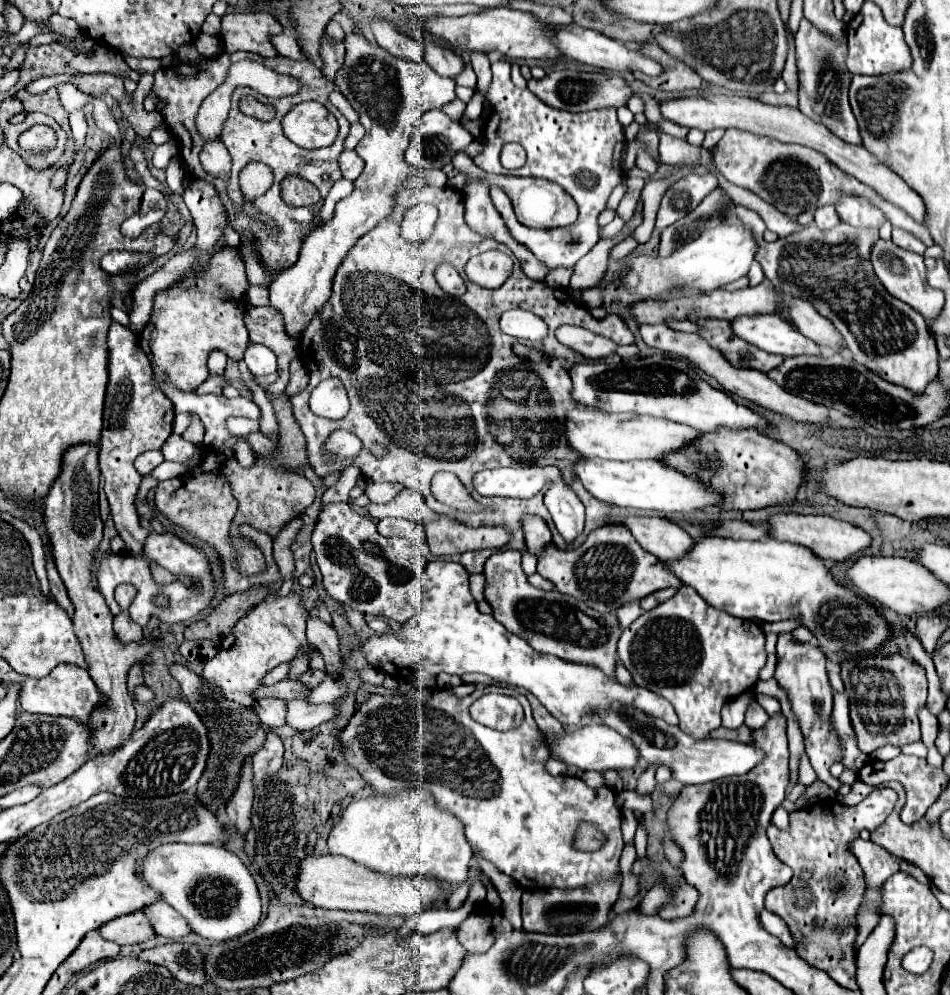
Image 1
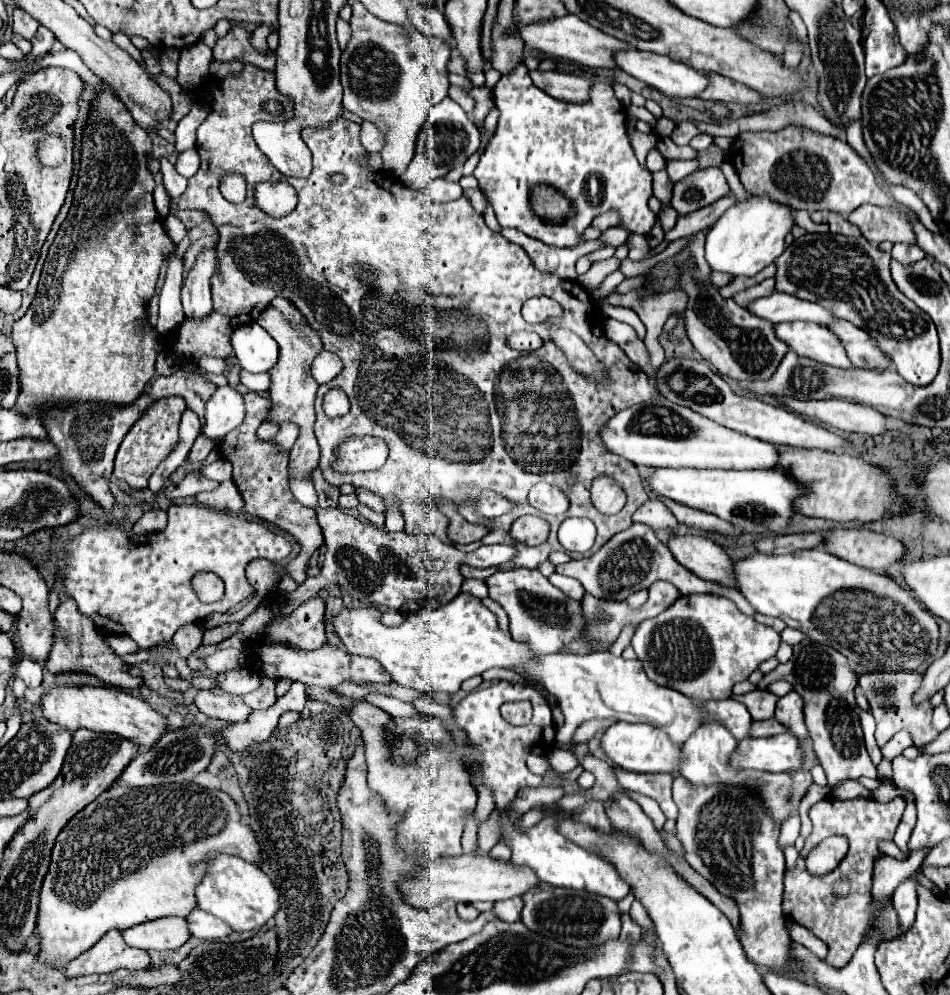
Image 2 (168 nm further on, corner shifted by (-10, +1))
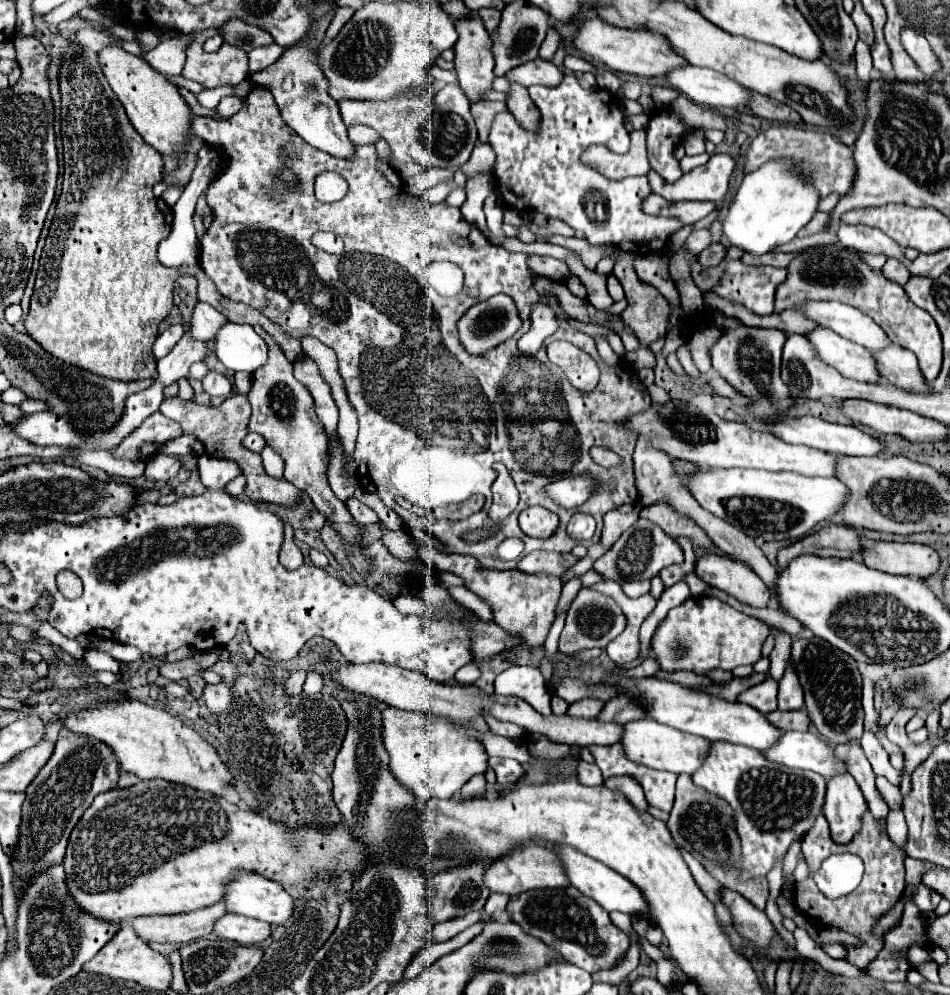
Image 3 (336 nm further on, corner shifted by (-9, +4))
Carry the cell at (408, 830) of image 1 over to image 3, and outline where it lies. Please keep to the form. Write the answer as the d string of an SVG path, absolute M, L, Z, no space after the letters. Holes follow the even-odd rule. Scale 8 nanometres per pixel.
M387 708L383 710L383 744L391 756L393 776L409 786L421 810L429 798L457 796L473 774L487 770L489 756L483 744L477 738L459 732L447 718Z

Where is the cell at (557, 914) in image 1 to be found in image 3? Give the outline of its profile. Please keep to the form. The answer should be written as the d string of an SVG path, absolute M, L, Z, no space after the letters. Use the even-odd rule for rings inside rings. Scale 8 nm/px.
M557 888L557 890L529 890L513 896L507 904L507 914L515 924L521 924L529 936L537 936L541 942L557 950L567 962L587 970L611 970L617 960L625 956L629 948L629 936L611 924L609 914L599 908L597 902L581 896L577 888Z

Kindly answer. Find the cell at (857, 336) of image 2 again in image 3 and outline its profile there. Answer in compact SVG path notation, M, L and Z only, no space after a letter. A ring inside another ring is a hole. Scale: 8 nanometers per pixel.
M891 344L879 352L873 352L877 356L877 368L879 368L879 374L893 386L901 388L901 390L907 390L907 392L931 392L931 386L929 382L925 380L925 376L921 374L919 370L919 364L917 364L917 356L897 344Z

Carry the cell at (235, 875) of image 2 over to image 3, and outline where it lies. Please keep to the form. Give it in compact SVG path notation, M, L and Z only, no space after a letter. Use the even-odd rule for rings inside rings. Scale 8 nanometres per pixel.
M237 872L227 886L227 896L223 902L233 914L265 920L275 926L289 920L295 910L295 900L281 884L255 872Z

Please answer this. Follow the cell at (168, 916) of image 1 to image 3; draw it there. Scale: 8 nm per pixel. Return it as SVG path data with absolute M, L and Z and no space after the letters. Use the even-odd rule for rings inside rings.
M225 914L221 920L217 920L215 934L241 946L257 946L271 936L271 926L247 916Z

